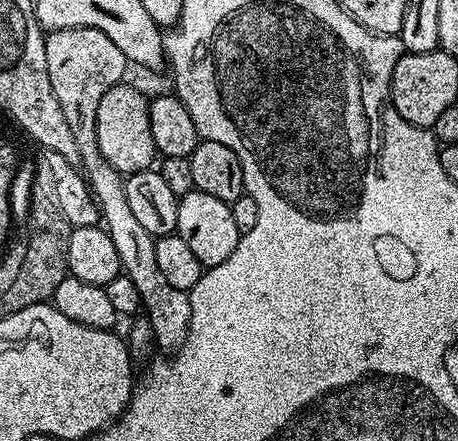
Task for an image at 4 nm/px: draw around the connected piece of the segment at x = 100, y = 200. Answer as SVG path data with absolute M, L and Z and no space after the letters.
M68 28L50 32L45 38L45 49L49 81L55 90L55 98L59 98L63 118L67 118L67 126L71 126L75 146L79 148L81 155L79 168L97 203L105 233L109 235L111 242L115 242L122 273L131 278L131 282L135 282L135 287L139 289L143 314L151 322L154 345L160 351L161 348L165 351L162 353L172 354L181 347L189 333L189 293L175 290L175 286L171 286L171 282L167 282L167 277L159 270L159 261L155 258L157 241L150 232L143 230L143 226L139 226L135 214L131 214L122 173L116 172L99 154L99 142L95 134L99 102L103 94L107 94L107 90L122 83L124 76L121 75L127 69L123 50L119 50L119 46L115 46L115 42L107 38L107 34L94 28Z

